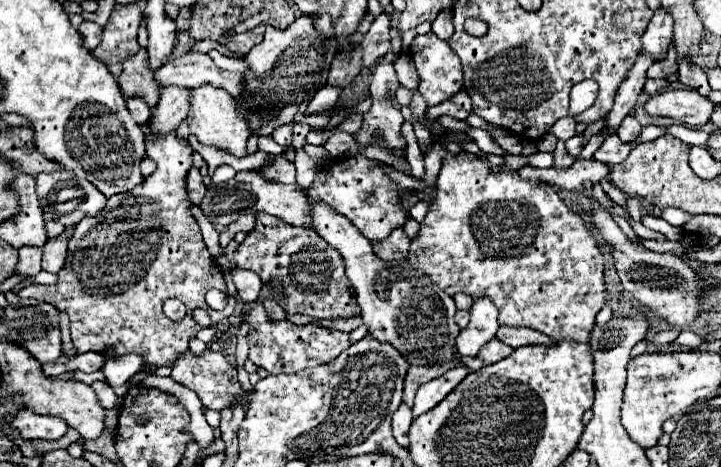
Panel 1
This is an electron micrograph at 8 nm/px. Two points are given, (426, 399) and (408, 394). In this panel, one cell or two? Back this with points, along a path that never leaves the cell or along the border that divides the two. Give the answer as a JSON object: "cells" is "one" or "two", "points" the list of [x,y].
{"cells":"two","points":[[412,407],[418,389],[423,384],[445,375],[445,372],[462,365]]}

